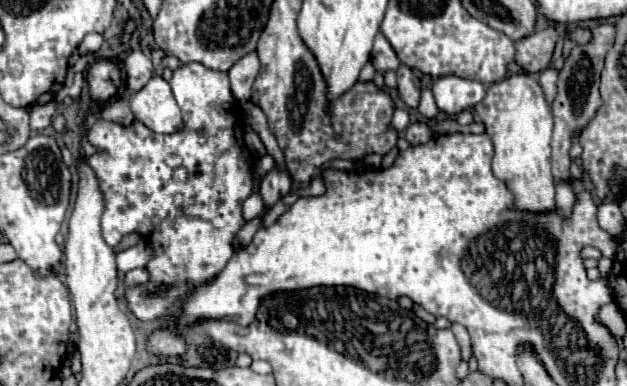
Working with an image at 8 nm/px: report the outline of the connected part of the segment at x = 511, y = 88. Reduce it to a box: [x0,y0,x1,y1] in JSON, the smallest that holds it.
[474,73,556,211]

